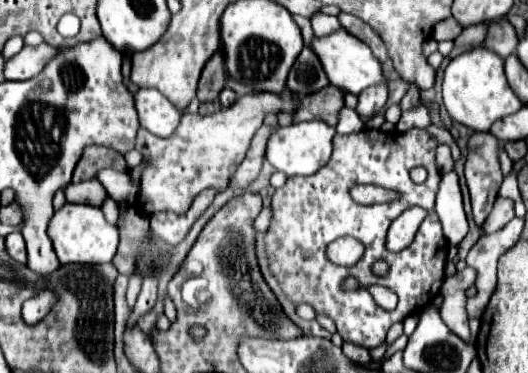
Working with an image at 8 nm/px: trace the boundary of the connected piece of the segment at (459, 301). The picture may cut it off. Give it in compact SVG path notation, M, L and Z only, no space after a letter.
M465 268L461 272L457 272L455 276L447 278L443 282L441 294L443 294L443 306L441 306L441 318L443 322L449 326L451 332L455 332L459 338L463 340L471 340L471 332L469 332L469 318L465 312L465 290L469 286L473 286L477 272L473 268Z

